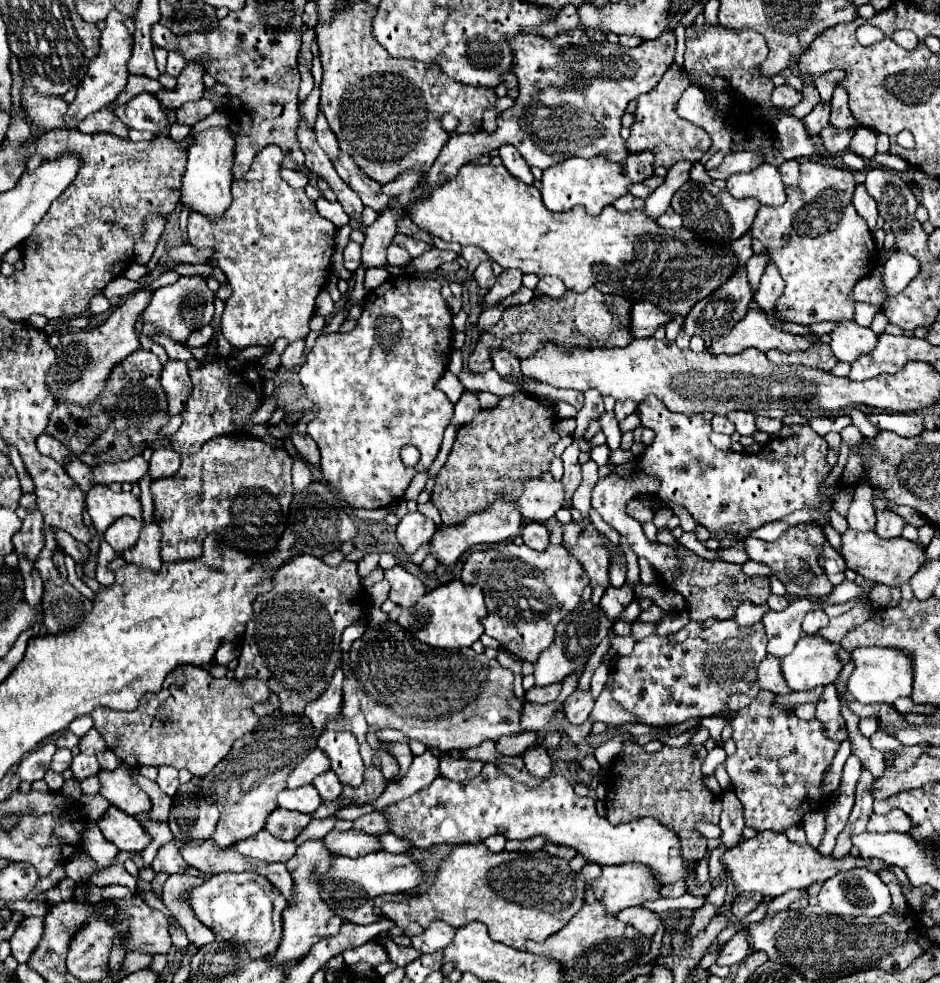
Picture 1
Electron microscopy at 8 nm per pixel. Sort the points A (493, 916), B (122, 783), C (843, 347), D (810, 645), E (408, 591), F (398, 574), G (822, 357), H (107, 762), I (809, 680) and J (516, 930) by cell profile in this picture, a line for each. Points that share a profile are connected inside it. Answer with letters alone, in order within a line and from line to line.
A J
B
C
D I
E F
G
H

